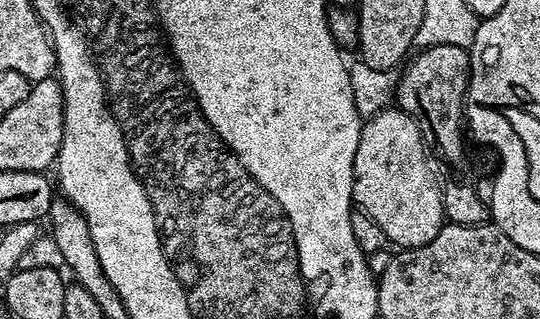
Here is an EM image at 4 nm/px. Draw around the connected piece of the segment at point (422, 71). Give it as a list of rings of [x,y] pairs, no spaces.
[[[457,45],[424,47],[418,54],[402,68],[403,76],[398,76],[395,88],[397,106],[419,122],[426,142],[435,146],[436,153],[449,166],[459,167],[463,163],[463,153],[465,157],[465,100],[467,83],[471,80],[471,56],[468,48]]]

